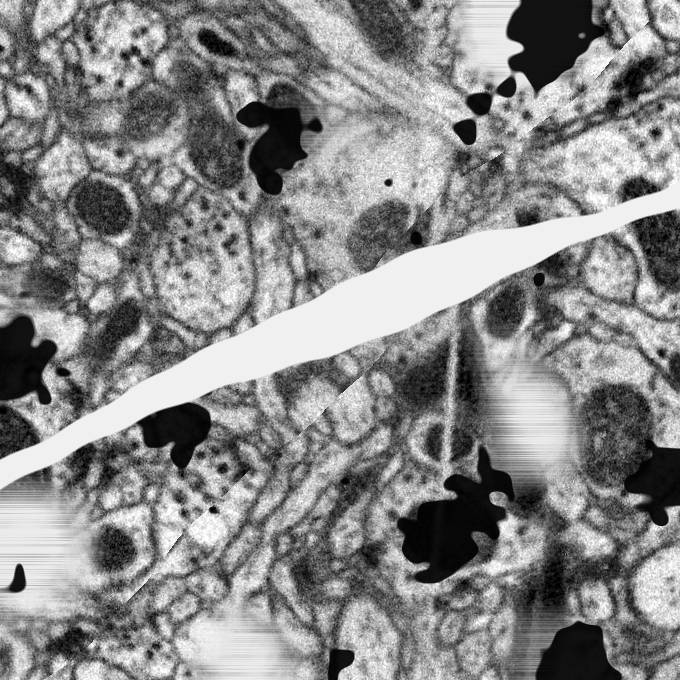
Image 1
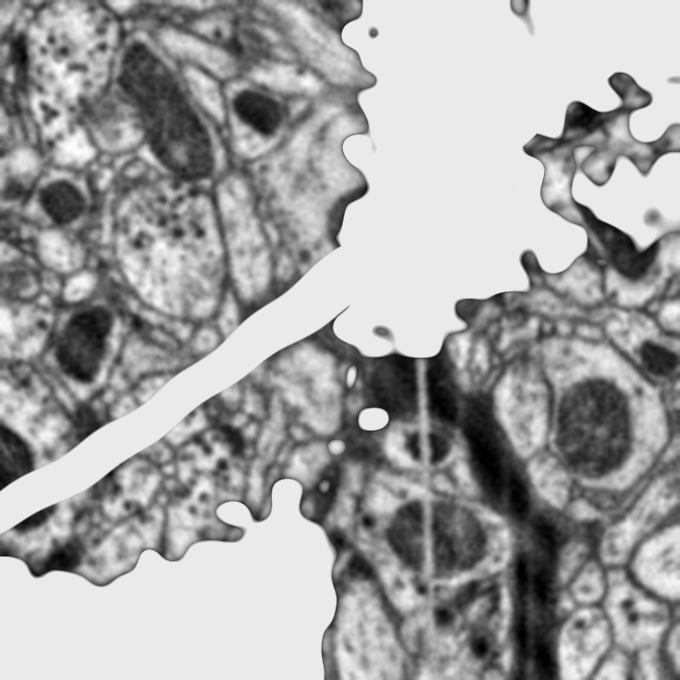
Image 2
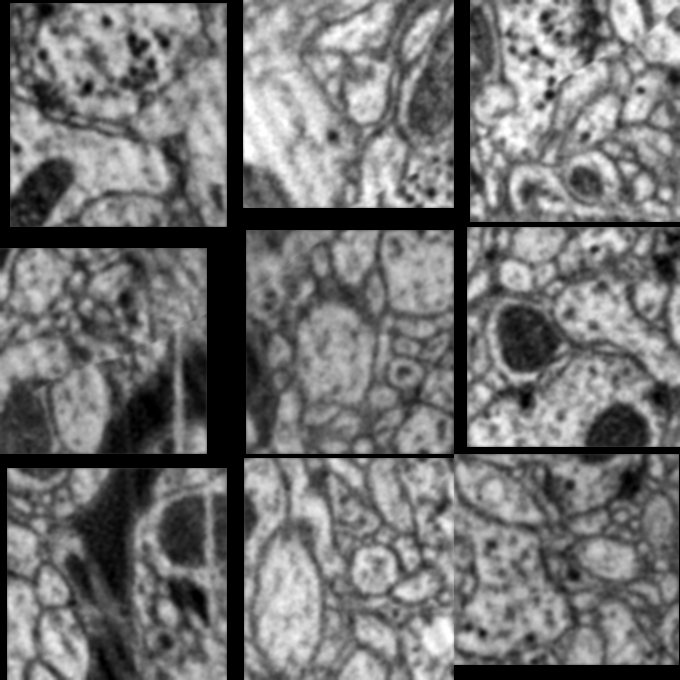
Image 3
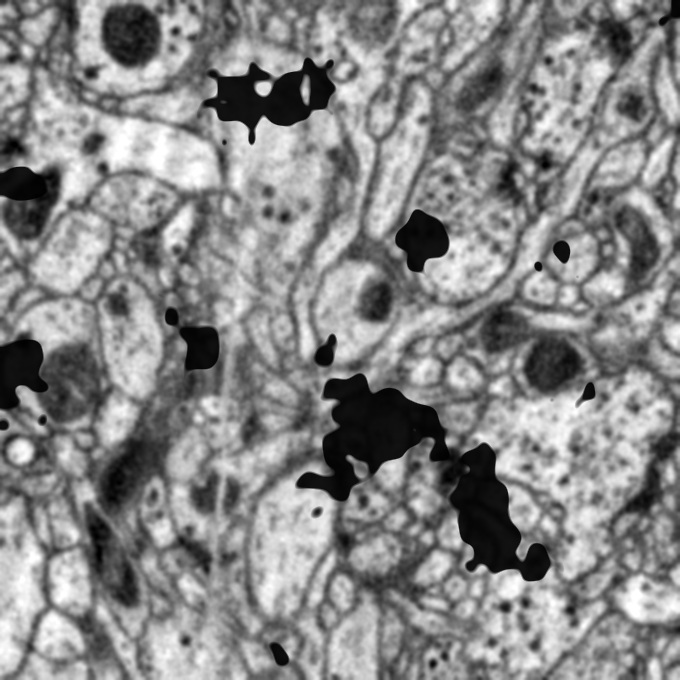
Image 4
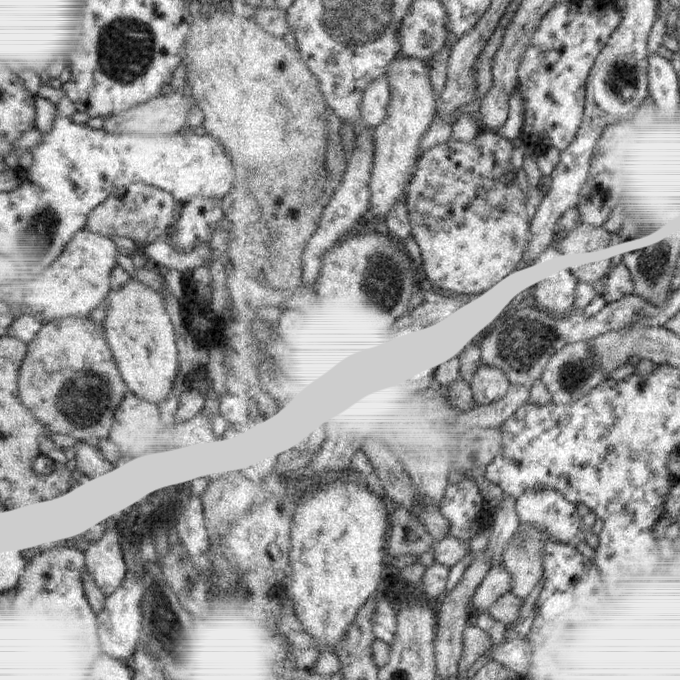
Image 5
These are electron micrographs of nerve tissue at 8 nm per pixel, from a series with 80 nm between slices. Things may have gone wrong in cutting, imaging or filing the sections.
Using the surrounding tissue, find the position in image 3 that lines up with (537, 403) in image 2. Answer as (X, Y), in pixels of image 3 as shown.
(66, 406)

